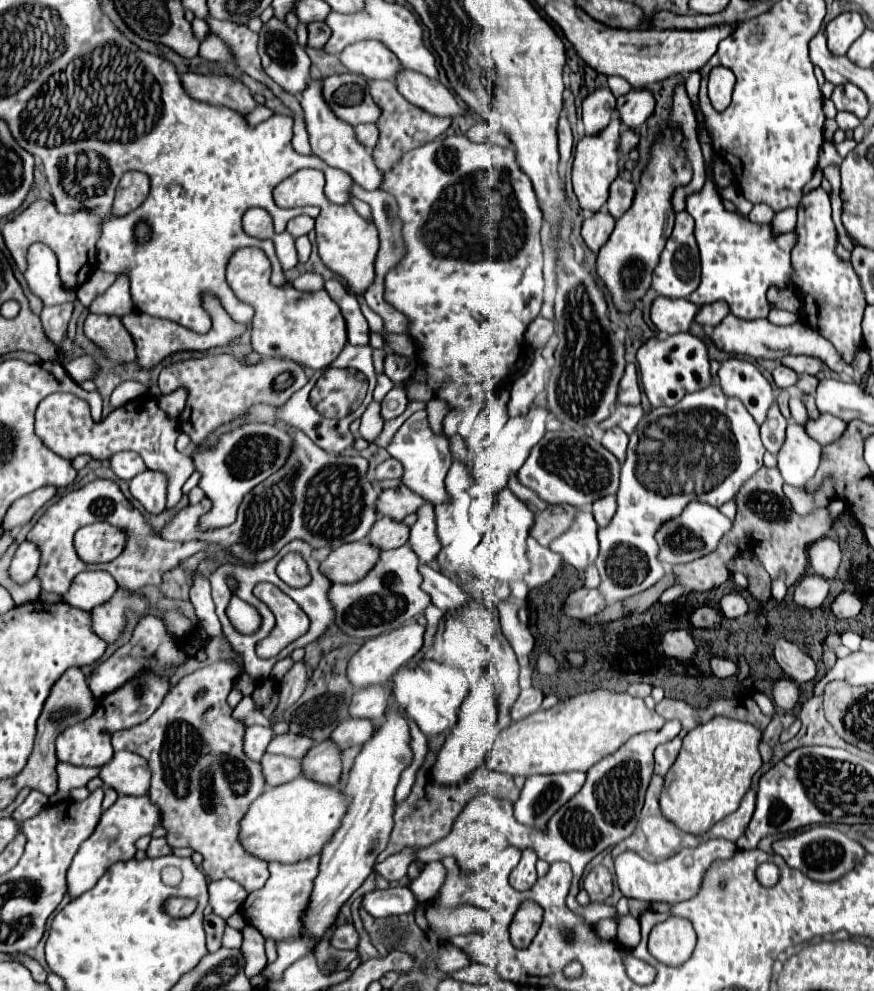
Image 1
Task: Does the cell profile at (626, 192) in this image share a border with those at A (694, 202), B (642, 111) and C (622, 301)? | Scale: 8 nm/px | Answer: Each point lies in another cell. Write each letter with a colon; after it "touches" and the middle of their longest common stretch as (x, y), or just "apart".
A: apart
B: apart
C: touches (631, 204)

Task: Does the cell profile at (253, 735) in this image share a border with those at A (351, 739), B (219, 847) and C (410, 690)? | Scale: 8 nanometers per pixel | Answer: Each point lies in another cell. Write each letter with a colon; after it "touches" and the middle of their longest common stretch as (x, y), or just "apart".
A: apart
B: touches (244, 749)
C: apart

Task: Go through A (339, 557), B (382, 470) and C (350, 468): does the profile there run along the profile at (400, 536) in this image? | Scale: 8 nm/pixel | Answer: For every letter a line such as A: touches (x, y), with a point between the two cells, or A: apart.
A: touches (374, 544)
B: apart
C: touches (372, 526)

